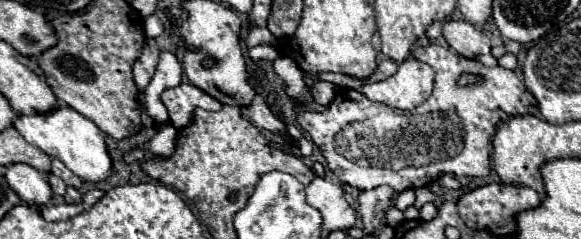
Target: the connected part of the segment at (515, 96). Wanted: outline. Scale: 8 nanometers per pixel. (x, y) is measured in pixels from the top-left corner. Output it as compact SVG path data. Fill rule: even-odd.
M437 44L416 48L412 54L434 68L436 80L434 80L432 96L424 104L408 112L410 118L406 118L406 112L386 110L384 104L370 102L358 90L350 90L350 88L338 88L332 104L322 108L322 112L310 112L310 110L298 112L298 124L310 134L312 142L320 148L330 170L340 178L342 184L350 184L352 188L358 190L372 190L376 186L386 184L396 192L404 192L404 190L428 186L440 174L488 176L492 136L500 126L500 122L520 114L534 114L538 108L536 98L528 92L526 84L516 76L514 70L506 70L502 66L486 68L484 64L476 64L474 60L462 58L454 50ZM462 74L472 74L478 76L480 80L476 80L470 86L460 86L458 78Z

